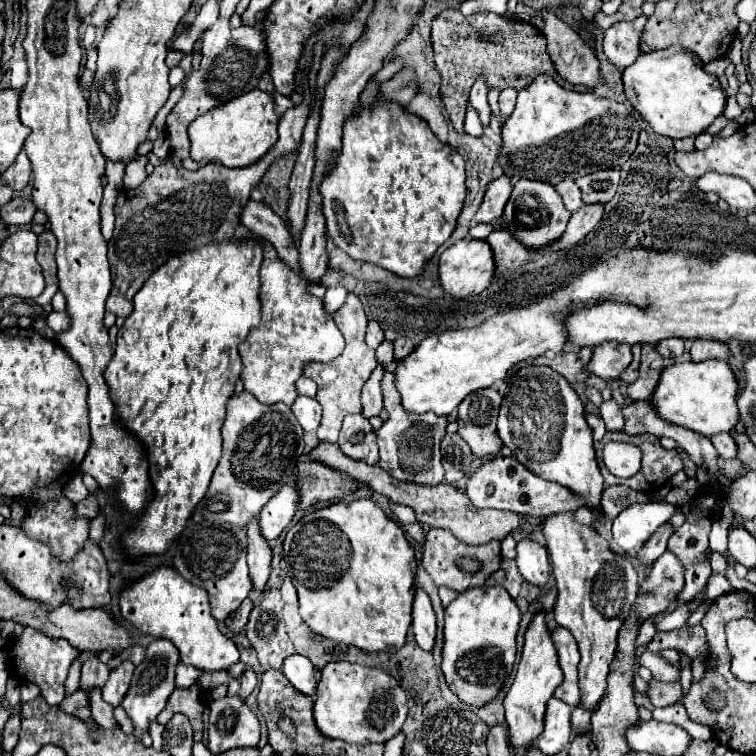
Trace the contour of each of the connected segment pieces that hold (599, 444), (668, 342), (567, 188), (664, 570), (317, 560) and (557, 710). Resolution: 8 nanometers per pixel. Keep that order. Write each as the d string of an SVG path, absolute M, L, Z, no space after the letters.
M627 435L627 441L633 445L637 445L643 451L643 463L637 475L629 477L629 479L619 479L615 475L611 475L603 463L601 457L601 449L603 449L603 441L595 441L595 451L597 451L597 461L599 461L599 469L605 477L605 487L609 485L627 485L631 489L643 491L643 493L653 493L659 487L663 487L665 483L669 483L669 479L683 469L681 457L677 451L667 451L661 447L659 437L655 435L637 435L631 437Z
M663 339L655 349L661 357L679 357L683 353L683 339Z
M563 179L561 183L555 185L555 189L557 189L557 193L561 195L567 211L575 213L575 211L583 205L583 201L581 201L581 191L577 189L577 185L575 185L571 179Z
M665 551L653 563L631 607L631 611L637 617L637 623L643 623L647 617L665 611L669 603L677 601L681 589L683 589L681 563L673 557L673 553Z
M371 499L339 501L325 509L307 513L287 531L283 541L283 559L287 563L287 575L291 577L299 595L299 613L317 635L343 645L353 645L369 653L389 649L397 651L405 645L413 607L415 641L423 651L433 651L437 635L435 613L429 595L423 589L417 589L415 585L415 551L399 523L391 521Z
M559 699L547 703L545 731L537 737L535 747L545 755L557 755L571 741L571 707Z

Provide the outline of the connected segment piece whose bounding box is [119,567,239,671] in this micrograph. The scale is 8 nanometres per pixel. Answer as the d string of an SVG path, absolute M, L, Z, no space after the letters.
M159 567L151 575L127 587L121 593L119 603L121 615L139 631L169 639L179 649L181 663L185 665L195 665L203 671L219 671L239 661L235 643L219 631L217 621L211 615L207 593L203 589L197 589L197 585L189 585L189 581L181 579L181 575L171 567Z

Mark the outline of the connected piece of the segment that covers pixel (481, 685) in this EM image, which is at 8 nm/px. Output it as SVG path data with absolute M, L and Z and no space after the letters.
M473 587L459 593L445 609L445 645L443 645L443 675L449 689L463 701L475 707L489 703L515 663L515 637L521 623L521 611L513 597L501 587Z

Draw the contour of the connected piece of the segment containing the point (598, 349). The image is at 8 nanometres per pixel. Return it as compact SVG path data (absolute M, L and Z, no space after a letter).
M605 341L593 347L593 357L587 365L587 371L599 375L605 381L619 379L619 375L629 367L631 361L631 347L629 345L615 345L613 341Z

